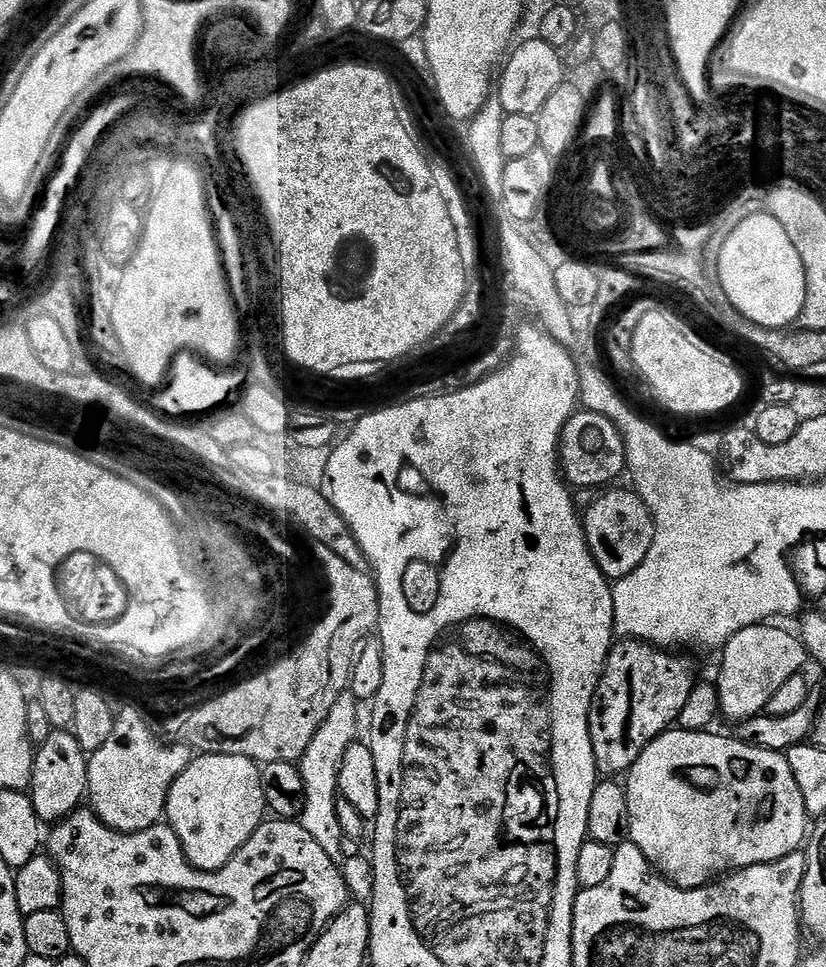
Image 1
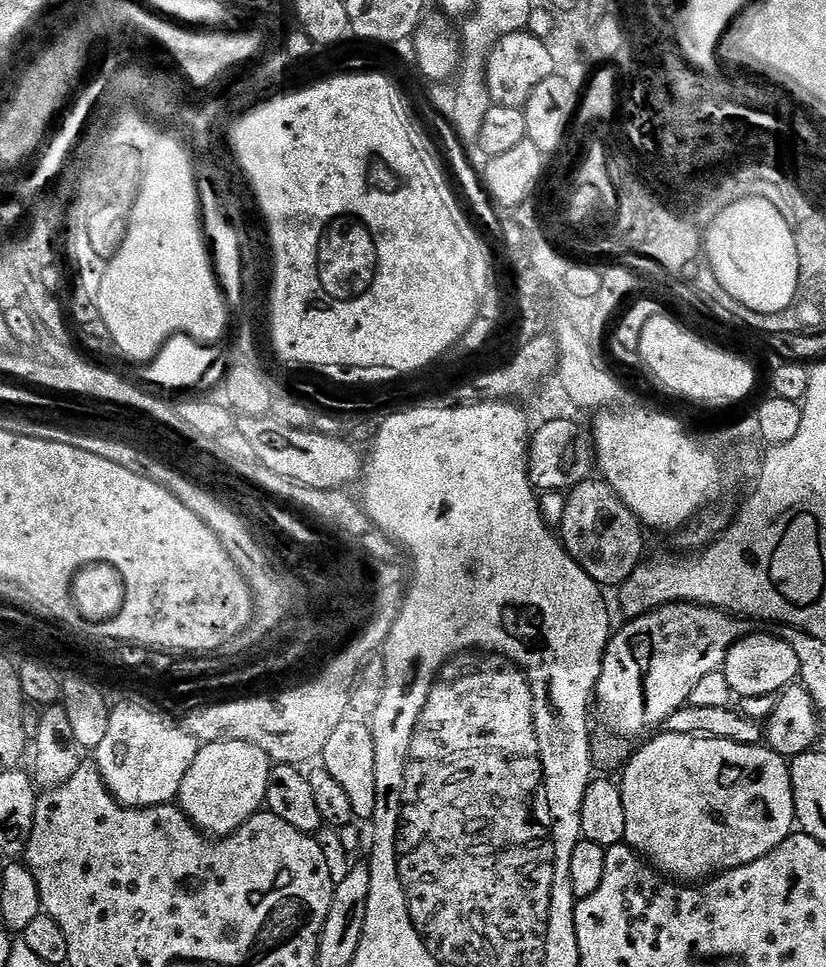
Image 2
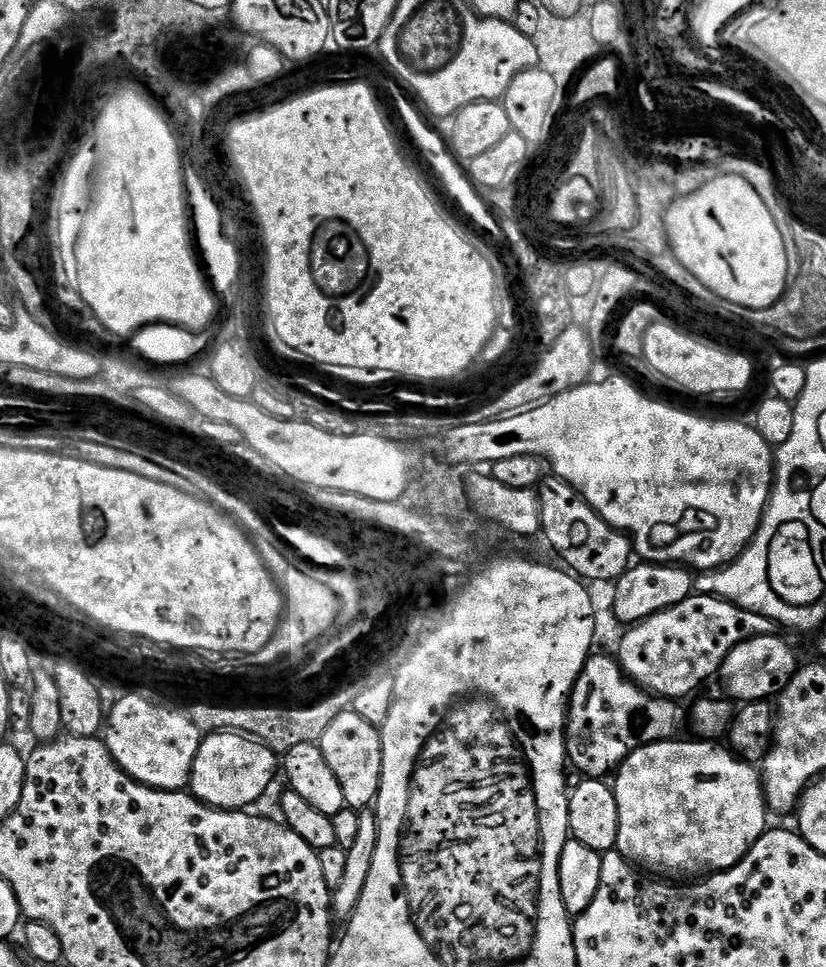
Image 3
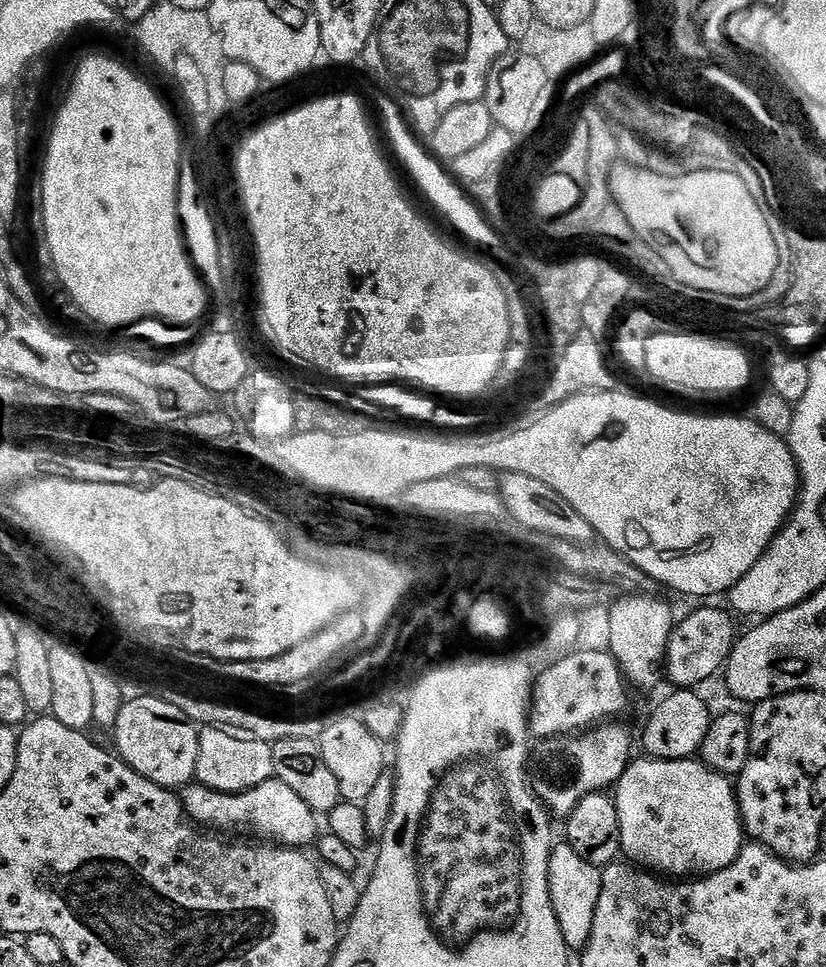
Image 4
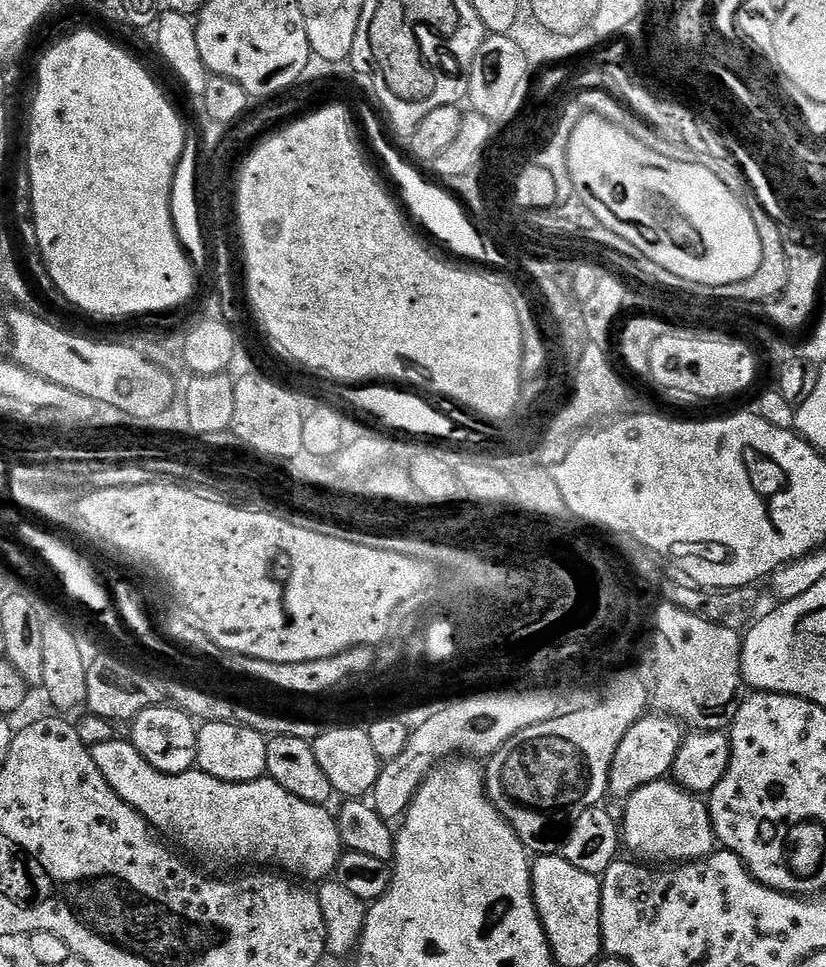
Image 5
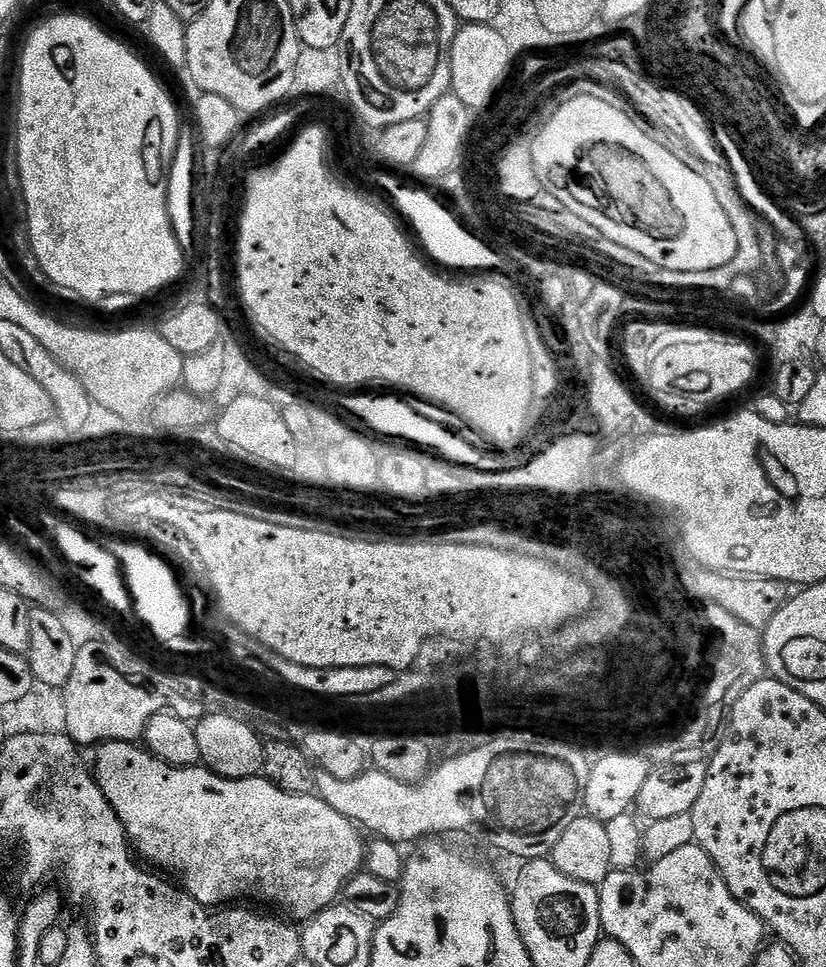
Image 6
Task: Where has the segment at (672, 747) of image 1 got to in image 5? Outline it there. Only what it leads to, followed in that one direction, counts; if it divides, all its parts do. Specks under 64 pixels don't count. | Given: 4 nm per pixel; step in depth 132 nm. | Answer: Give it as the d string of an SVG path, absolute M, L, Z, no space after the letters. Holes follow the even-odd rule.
M671 779L655 780L642 786L623 804L622 844L627 851L629 848L633 852L633 857L644 862L657 860L660 866L679 866L685 862L702 860L717 851L707 803Z

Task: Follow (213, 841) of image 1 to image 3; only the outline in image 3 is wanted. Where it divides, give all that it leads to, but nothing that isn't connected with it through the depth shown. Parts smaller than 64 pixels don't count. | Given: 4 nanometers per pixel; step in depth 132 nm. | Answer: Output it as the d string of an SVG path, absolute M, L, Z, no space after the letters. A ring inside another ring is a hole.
M213 732L205 735L194 758L191 795L211 808L244 810L272 784L272 775L278 772L278 756L259 740L239 732Z

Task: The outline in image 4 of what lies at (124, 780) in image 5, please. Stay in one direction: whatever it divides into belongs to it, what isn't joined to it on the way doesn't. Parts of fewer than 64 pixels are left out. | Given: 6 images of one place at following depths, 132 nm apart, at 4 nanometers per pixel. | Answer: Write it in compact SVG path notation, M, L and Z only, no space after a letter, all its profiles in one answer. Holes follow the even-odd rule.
M275 778L245 792L219 792L193 782L183 789L182 799L184 809L193 821L208 830L241 832L244 838L301 850L307 849L307 844L315 845L322 832L321 821L320 824L316 821L319 820L317 813L306 806L306 802L302 802L302 798L298 798L298 794L294 794L286 782Z

